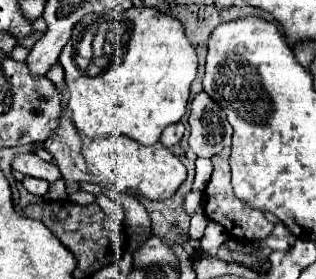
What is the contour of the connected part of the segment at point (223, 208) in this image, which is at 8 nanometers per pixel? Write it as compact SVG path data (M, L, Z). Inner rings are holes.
M224 148L220 154L216 154L212 158L212 164L214 164L214 172L212 172L212 178L208 182L208 186L204 188L204 212L210 220L218 222L224 226L224 230L228 232L228 236L232 238L238 238L238 240L264 240L272 234L274 230L274 224L268 222L264 218L262 212L256 212L248 206L244 206L232 192L231 186L231 171L228 166L228 156L230 156L231 148Z

